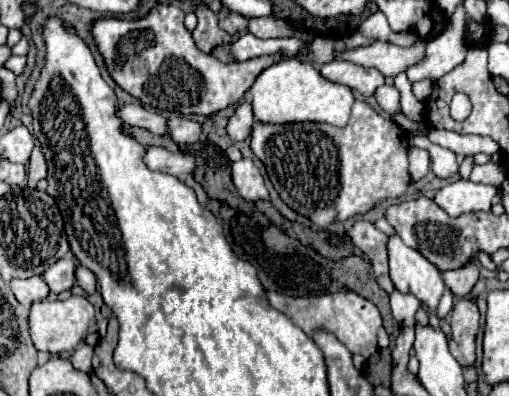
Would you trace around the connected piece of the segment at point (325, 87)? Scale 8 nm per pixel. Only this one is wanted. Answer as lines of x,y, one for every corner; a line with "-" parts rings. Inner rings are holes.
287,58
265,68
251,86
249,94
255,122
261,124
325,122
333,126
345,126
355,102
355,96
347,86
325,80
313,64
301,62
297,58

